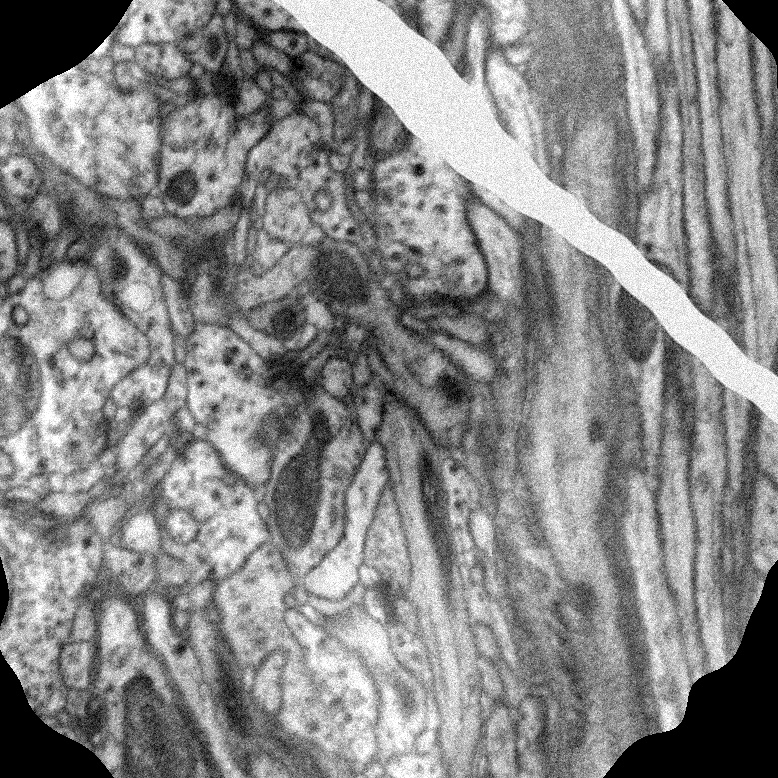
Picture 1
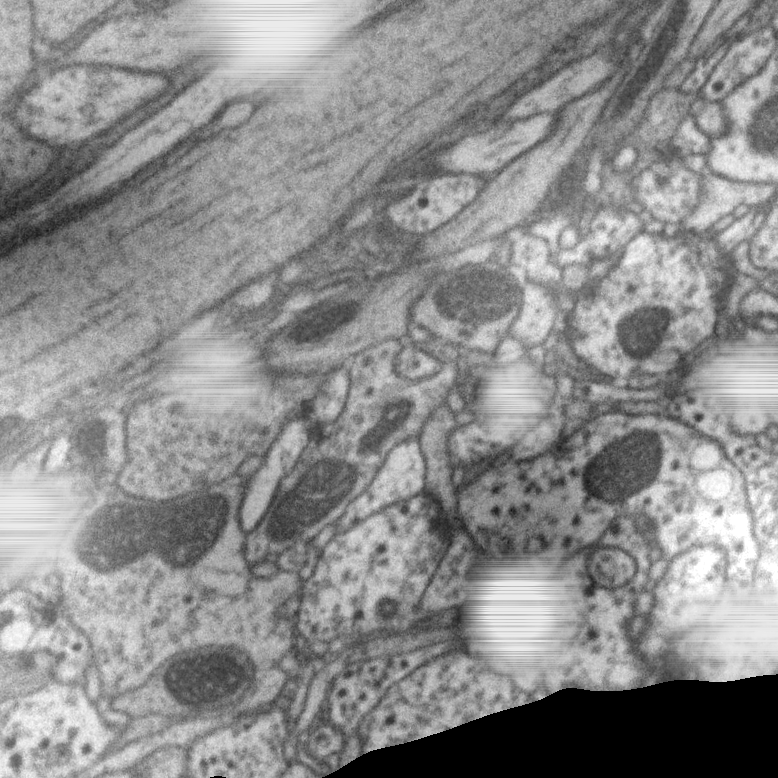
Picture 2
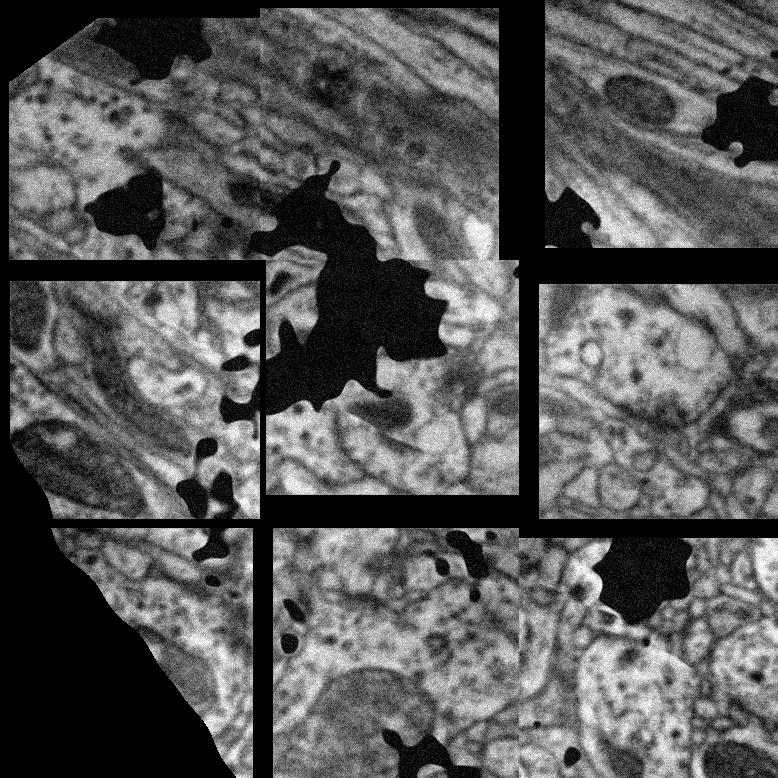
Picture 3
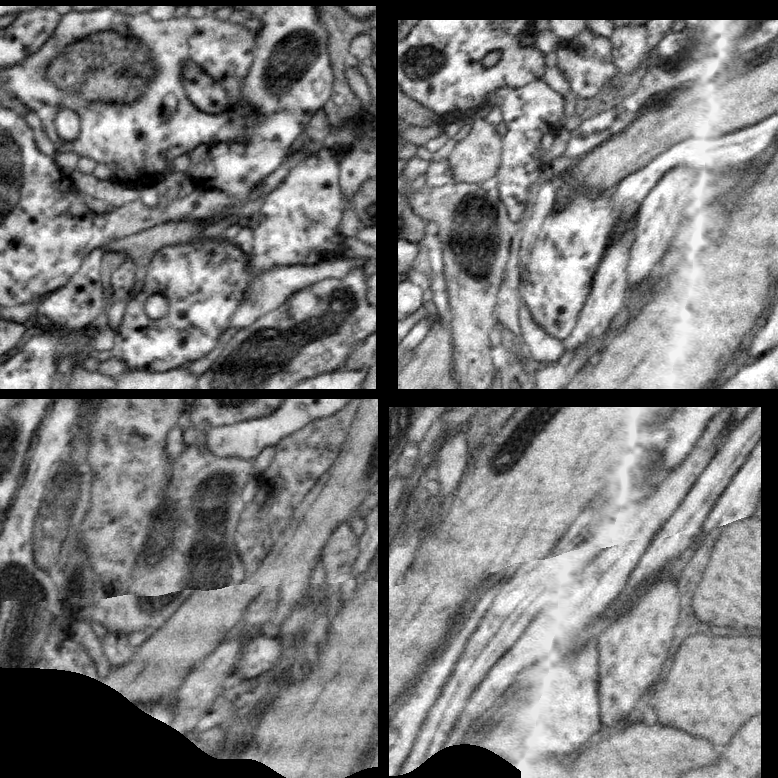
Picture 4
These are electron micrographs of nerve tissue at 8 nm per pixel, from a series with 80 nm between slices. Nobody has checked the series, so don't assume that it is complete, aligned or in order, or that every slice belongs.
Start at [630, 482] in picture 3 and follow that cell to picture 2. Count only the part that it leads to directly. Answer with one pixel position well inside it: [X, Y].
[539, 306]

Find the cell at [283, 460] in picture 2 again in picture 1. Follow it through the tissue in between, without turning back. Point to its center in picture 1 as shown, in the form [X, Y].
[333, 577]

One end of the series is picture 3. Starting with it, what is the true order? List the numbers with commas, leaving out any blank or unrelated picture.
3, 1, 4, 2

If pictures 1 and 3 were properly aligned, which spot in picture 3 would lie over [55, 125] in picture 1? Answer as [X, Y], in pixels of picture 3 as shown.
[625, 754]

